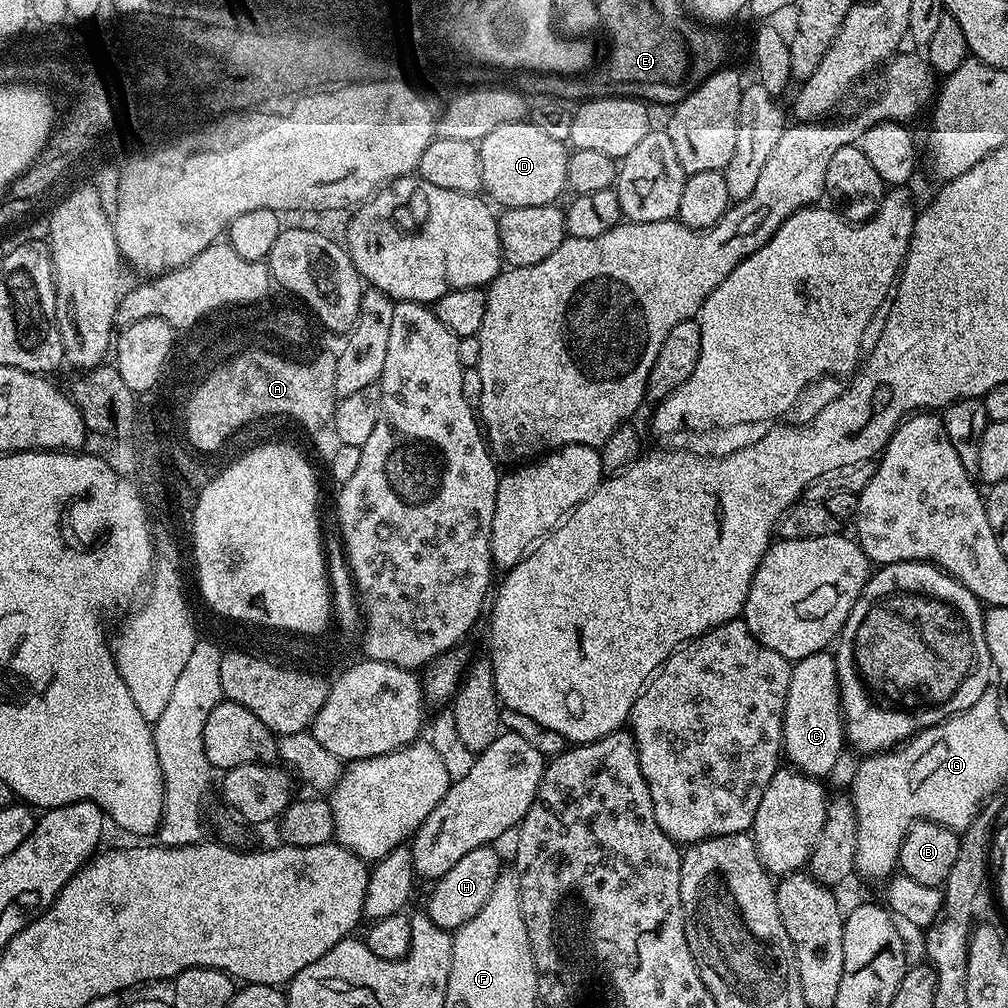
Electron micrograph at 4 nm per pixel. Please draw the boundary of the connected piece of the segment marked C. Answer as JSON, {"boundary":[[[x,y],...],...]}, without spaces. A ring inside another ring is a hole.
{"boundary":[[[825,650],[818,654],[810,654],[806,658],[792,664],[790,690],[786,694],[786,710],[784,711],[784,743],[783,755],[793,769],[805,776],[826,778],[830,770],[834,770],[834,761],[840,752],[845,751],[844,716],[840,713],[840,687],[836,673],[836,657],[831,651]]]}

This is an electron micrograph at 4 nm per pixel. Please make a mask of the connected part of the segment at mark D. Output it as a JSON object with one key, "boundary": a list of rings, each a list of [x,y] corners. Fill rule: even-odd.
{"boundary":[[[521,118],[518,120],[511,120],[509,124],[503,124],[498,126],[494,130],[490,130],[490,134],[486,134],[486,138],[482,138],[478,141],[478,147],[480,150],[480,169],[482,170],[482,188],[493,201],[494,199],[500,203],[500,206],[504,208],[521,208],[522,206],[542,206],[543,204],[551,204],[559,201],[559,196],[566,192],[568,188],[568,158],[570,155],[569,149],[566,147],[565,141],[555,140],[550,138],[550,134],[546,134],[542,130],[538,130],[538,126],[534,126],[527,119]]]}

